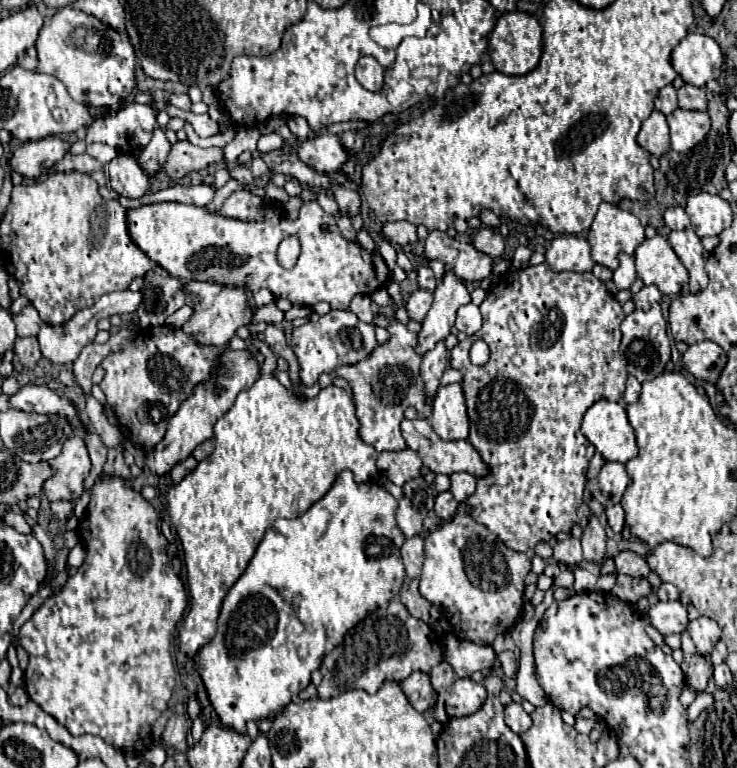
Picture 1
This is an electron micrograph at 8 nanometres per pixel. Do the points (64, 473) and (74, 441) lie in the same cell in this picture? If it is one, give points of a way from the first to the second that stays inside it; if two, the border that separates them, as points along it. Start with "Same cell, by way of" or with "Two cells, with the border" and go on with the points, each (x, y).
Same cell, by way of (69, 457)

